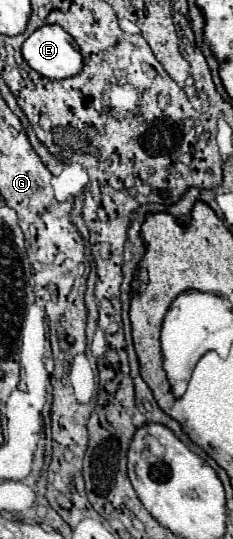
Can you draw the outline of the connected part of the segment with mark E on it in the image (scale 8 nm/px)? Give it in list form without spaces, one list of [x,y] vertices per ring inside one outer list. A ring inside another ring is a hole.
[[[60,25],[38,27],[22,45],[24,61],[48,79],[66,79],[82,71],[84,59]]]

